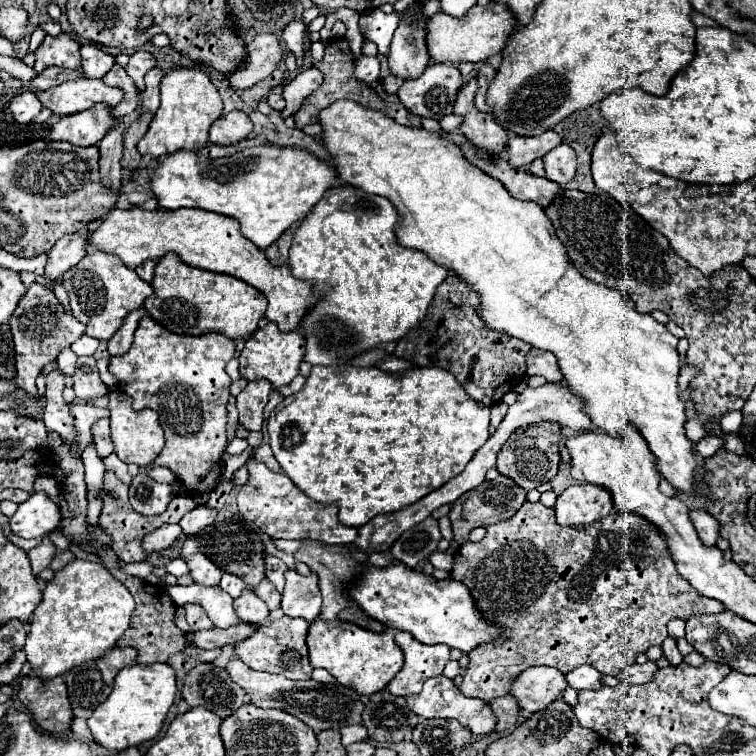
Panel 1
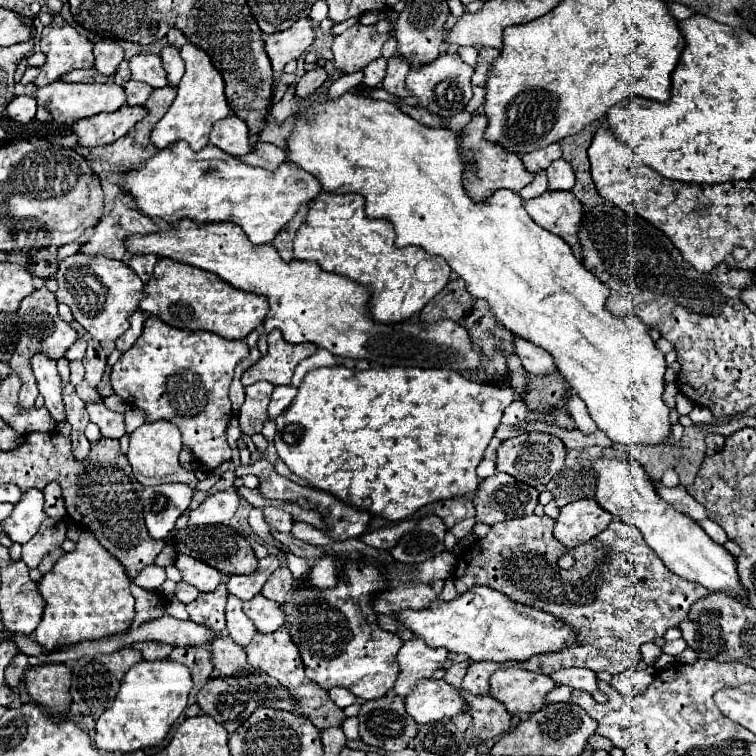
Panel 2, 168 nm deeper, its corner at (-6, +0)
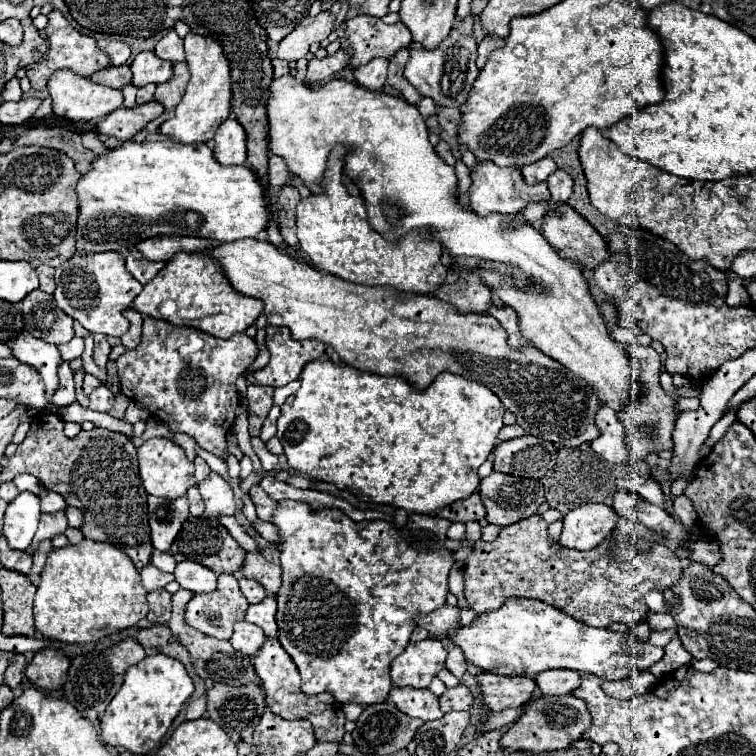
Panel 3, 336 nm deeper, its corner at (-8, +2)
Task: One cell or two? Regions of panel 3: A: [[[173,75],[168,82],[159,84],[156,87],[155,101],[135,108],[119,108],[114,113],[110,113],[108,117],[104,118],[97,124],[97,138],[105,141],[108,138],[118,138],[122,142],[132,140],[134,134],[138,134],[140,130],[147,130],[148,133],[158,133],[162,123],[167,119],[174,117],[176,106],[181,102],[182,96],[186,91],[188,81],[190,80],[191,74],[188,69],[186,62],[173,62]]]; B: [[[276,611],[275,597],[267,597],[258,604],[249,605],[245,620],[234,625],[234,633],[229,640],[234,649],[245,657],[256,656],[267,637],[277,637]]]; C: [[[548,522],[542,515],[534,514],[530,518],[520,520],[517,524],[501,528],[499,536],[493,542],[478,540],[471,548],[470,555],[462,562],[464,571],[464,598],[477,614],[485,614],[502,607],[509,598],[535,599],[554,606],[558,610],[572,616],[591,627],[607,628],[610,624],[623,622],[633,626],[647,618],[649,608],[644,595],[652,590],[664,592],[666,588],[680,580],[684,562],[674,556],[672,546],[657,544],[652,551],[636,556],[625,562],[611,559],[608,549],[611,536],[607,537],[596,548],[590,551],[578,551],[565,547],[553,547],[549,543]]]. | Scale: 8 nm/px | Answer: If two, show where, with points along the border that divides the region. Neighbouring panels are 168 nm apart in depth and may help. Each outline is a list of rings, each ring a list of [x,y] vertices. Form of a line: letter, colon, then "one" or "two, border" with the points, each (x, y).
A: two, border (155, 101), (158, 101), (163, 106), (163, 111), (145, 128)
B: two, border (245, 620), (257, 625), (267, 636)
C: one

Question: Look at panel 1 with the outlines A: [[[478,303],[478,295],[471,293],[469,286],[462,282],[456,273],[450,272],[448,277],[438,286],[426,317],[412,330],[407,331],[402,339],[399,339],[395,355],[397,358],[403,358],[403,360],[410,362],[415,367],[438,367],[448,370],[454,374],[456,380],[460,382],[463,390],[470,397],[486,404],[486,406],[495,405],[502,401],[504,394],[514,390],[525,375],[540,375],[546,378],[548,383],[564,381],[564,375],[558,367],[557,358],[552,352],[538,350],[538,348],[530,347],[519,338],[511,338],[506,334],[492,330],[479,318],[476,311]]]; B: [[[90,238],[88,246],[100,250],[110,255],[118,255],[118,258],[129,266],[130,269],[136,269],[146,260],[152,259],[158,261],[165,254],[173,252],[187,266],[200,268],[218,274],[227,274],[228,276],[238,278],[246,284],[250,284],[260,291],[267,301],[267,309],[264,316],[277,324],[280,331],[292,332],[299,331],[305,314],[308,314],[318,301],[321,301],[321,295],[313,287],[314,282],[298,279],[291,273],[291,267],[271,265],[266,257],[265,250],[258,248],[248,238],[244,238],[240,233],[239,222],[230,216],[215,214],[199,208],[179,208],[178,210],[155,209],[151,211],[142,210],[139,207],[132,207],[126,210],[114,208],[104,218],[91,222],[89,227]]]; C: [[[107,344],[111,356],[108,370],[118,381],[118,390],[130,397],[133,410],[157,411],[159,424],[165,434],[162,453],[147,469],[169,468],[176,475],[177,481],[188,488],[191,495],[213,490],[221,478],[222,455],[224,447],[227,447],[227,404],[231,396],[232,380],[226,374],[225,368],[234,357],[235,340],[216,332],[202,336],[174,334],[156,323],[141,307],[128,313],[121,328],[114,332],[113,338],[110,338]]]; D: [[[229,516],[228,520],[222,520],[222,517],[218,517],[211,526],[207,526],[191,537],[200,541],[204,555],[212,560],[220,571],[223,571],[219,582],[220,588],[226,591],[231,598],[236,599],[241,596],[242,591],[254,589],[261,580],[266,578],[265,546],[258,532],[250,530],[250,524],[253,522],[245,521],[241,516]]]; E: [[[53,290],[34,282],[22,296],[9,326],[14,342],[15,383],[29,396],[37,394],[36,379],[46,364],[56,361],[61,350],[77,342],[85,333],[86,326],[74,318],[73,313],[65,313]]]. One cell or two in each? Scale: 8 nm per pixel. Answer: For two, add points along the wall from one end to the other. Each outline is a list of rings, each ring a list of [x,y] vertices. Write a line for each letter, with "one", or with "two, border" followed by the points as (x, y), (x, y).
A: two, border (530, 347), (525, 353), (524, 359), (526, 374)
B: one
C: two, border (146, 313), (139, 320), (133, 331), (129, 348), (124, 353), (111, 357)
D: two, border (223, 573), (234, 573), (248, 588)
E: one

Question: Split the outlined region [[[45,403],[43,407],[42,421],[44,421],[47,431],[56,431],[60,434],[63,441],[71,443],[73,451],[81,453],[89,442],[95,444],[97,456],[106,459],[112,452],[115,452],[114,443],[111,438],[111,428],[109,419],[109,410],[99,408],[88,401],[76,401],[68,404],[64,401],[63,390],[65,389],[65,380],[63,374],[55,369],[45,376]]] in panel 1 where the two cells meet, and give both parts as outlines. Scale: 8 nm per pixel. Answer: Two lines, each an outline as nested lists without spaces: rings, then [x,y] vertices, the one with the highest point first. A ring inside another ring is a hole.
[[[55,369],[50,371],[45,377],[45,395],[43,395],[45,403],[43,415],[40,418],[44,421],[47,431],[58,432],[63,441],[71,443],[73,451],[81,453],[88,446],[89,442],[93,442],[92,425],[100,417],[109,417],[109,410],[107,408],[96,407],[93,404],[89,404],[88,401],[76,401],[68,404],[62,397],[62,391],[65,389],[63,374]]]
[[[109,417],[98,418],[98,421],[92,425],[91,431],[98,457],[106,459],[112,452],[115,452],[114,443],[111,438]]]

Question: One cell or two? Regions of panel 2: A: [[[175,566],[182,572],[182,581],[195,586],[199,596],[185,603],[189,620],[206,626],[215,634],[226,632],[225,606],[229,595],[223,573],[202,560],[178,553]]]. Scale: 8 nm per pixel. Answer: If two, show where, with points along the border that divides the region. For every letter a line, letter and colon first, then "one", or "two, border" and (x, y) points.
A: two, border (224, 577), (212, 591), (199, 593)

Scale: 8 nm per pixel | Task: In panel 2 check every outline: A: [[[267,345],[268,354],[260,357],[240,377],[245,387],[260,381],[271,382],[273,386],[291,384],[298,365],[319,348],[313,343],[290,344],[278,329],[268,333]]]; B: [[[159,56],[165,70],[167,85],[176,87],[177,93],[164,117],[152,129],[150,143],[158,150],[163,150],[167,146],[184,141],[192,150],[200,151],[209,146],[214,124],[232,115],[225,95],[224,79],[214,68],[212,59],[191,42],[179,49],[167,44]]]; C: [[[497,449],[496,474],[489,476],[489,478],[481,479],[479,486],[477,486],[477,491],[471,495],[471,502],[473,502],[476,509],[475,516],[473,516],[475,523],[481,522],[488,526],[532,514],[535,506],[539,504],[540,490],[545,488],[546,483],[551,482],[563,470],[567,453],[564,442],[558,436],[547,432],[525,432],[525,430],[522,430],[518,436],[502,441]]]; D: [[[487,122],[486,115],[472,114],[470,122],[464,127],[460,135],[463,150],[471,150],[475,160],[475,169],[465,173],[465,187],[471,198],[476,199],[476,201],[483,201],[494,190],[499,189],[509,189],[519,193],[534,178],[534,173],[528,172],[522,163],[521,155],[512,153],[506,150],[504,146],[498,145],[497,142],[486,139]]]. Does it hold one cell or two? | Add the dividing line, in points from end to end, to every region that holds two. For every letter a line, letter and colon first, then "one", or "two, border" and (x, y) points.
A: one
B: two, border (179, 49), (178, 53), (183, 61), (184, 70), (176, 86)
C: two, border (497, 471), (507, 472), (518, 480), (539, 490)
D: one

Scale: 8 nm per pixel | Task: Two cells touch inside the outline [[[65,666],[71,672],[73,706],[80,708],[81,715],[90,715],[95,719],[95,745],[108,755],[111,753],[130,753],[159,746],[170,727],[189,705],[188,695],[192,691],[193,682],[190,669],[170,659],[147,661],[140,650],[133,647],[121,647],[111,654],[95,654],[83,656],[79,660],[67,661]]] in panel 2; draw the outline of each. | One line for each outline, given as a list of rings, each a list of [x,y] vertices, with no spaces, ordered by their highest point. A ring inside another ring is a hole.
[[[121,647],[111,654],[98,653],[83,656],[79,660],[67,661],[65,666],[70,670],[72,679],[70,694],[72,694],[74,708],[77,706],[80,708],[80,711],[77,711],[78,714],[90,715],[92,718],[98,719],[114,702],[121,686],[122,677],[131,666],[141,660],[143,660],[143,654],[140,653],[140,650],[135,650],[133,647]]]
[[[143,659],[141,662],[134,664],[122,677],[121,686],[114,702],[98,719],[95,719],[95,745],[108,755],[111,753],[119,755],[159,746],[166,738],[166,734],[170,731],[172,724],[176,722],[177,718],[189,705],[188,695],[192,688],[193,682],[190,669],[184,664],[173,662],[170,659],[156,661]]]

